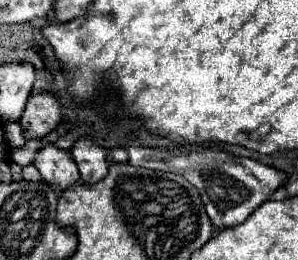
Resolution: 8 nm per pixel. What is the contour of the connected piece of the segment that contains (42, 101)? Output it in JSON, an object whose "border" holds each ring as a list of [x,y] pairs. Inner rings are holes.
{"border":[[[37,94],[27,100],[19,118],[25,140],[39,140],[47,136],[61,120],[61,108],[51,94]]]}

